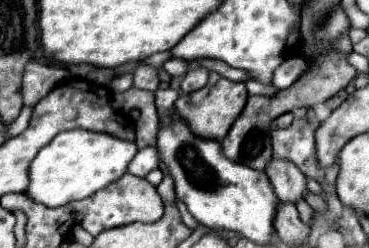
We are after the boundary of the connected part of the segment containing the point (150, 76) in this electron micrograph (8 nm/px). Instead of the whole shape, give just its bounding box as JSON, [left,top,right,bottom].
[134,64,160,90]

